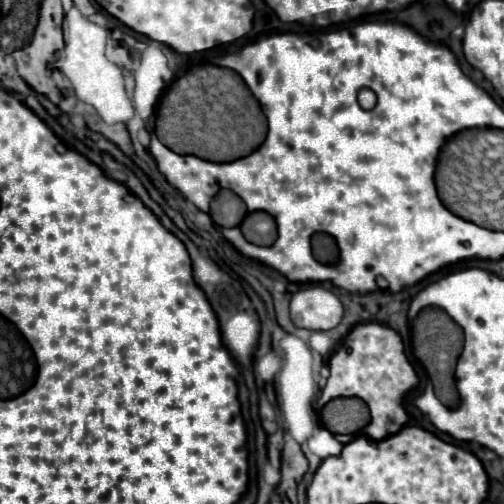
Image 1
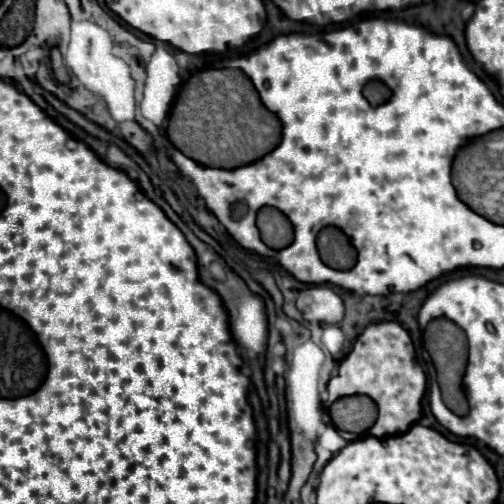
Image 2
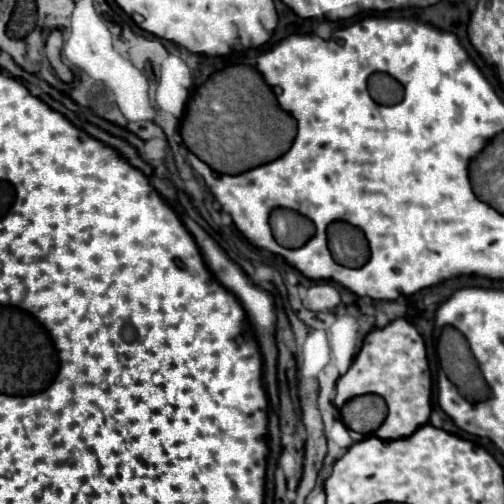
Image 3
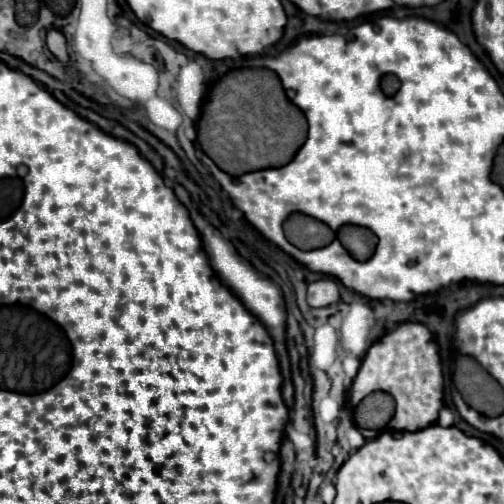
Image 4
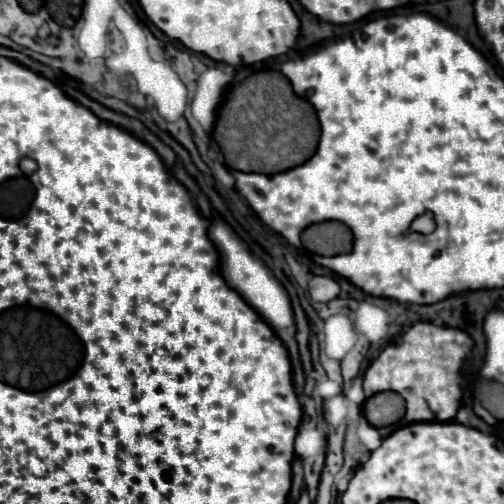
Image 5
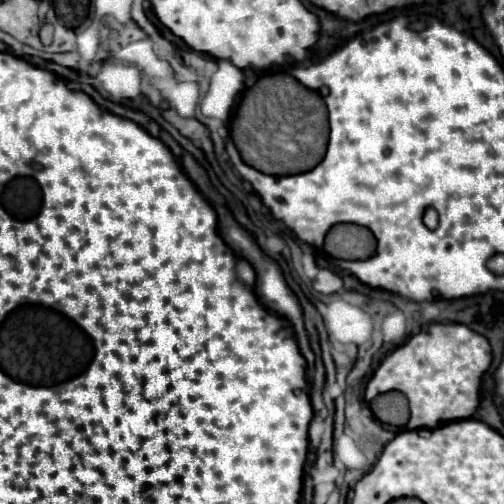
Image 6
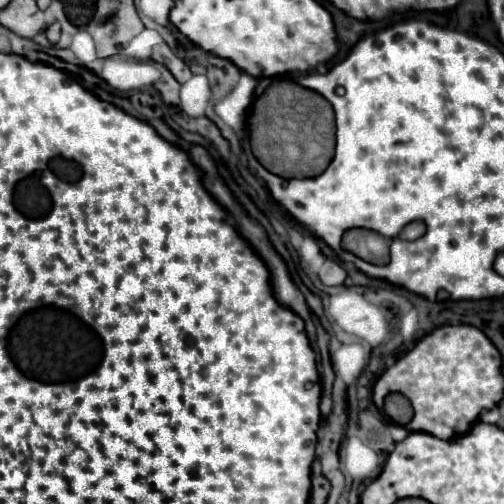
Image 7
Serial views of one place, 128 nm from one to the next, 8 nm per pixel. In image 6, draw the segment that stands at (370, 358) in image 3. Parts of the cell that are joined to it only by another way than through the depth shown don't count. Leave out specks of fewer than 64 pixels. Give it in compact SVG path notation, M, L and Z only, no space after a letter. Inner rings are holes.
M430 324L404 346L384 358L366 386L366 400L390 390L404 392L410 402L408 430L440 428L444 424L472 418L480 406L482 376L492 364L490 342L464 324Z

